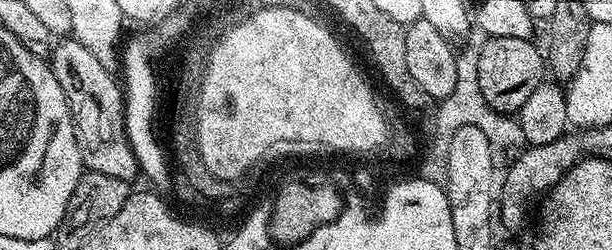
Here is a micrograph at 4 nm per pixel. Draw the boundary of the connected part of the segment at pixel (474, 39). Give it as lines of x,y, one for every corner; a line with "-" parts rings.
472,26
467,37
457,53
455,88
450,95
442,98
437,107
436,128
443,133
450,134
459,127
473,126
487,137
494,154
512,154
526,148
526,136
523,127
514,116
495,112
479,89
479,58
486,42
487,35
482,28

